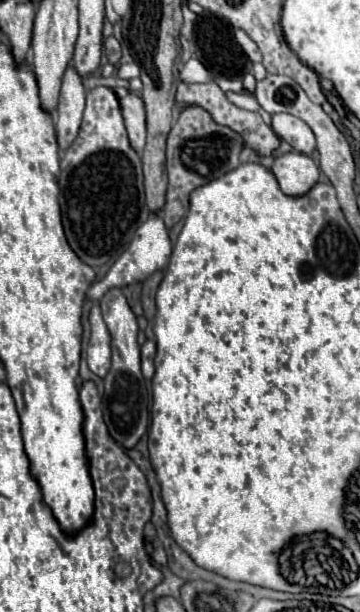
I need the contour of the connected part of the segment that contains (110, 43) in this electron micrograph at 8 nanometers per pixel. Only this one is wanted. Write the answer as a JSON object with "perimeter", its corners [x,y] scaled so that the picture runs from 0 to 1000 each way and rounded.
{"perimeter":[[[303,59],[303,62],[292,62],[292,88],[297,88],[297,95],[303,95],[303,101],[308,105],[331,105],[331,95],[336,95],[336,72],[314,62],[314,59]]]}

